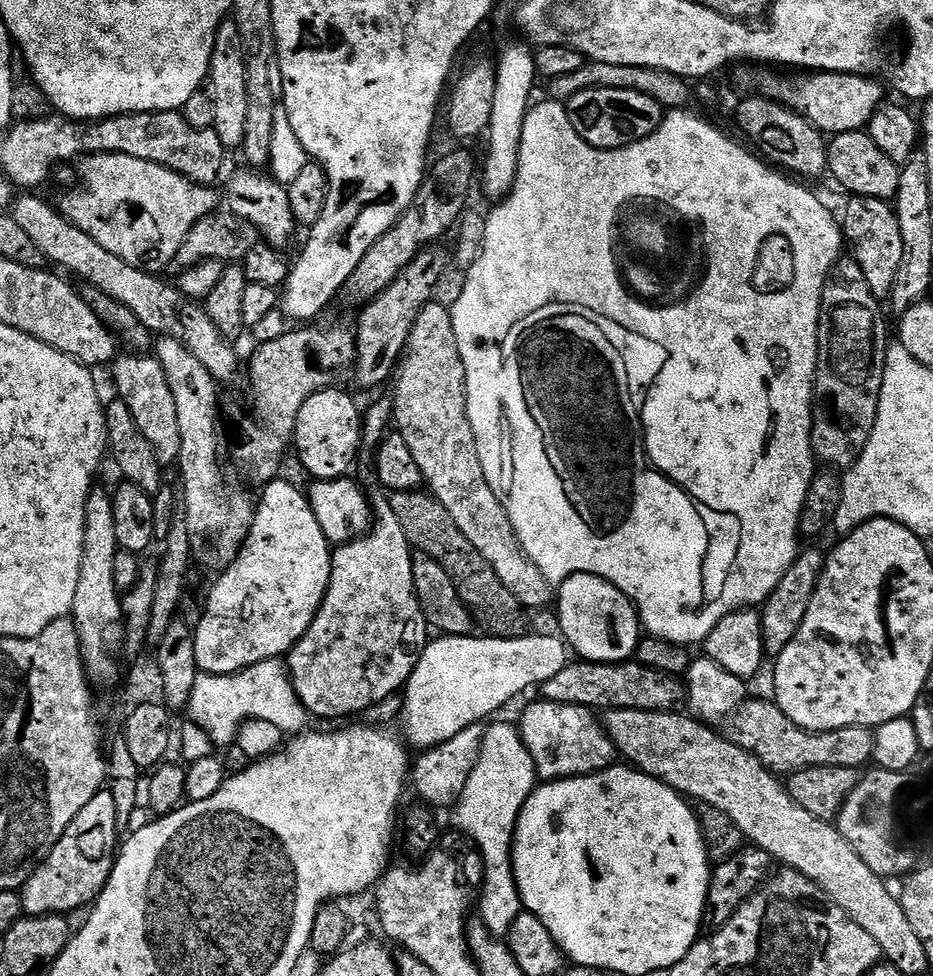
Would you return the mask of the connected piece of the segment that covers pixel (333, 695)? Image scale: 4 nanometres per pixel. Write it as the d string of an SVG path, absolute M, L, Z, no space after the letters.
M387 499L376 500L374 504L374 523L370 531L364 536L352 540L348 544L339 545L332 554L332 569L330 570L330 582L328 583L328 593L320 604L320 609L316 612L314 622L302 634L302 638L294 647L288 651L286 657L286 667L288 675L292 677L292 685L302 702L302 706L313 717L321 716L324 720L340 720L343 716L348 716L351 712L364 712L367 708L372 708L375 704L380 704L383 700L388 700L392 695L399 693L407 684L414 666L419 662L424 648L430 642L430 625L428 619L422 614L422 606L416 597L414 590L414 570L412 569L412 558L414 549L408 543L406 534L402 530L402 522L398 522L398 514L394 514L391 503Z

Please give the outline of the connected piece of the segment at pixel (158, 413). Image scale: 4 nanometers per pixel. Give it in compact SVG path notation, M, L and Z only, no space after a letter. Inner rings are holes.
M121 355L110 368L112 380L116 383L115 395L124 400L126 406L130 406L130 414L134 414L138 430L142 430L142 434L146 434L146 442L154 446L154 454L160 459L161 465L175 465L182 450L182 430L178 430L178 406L174 406L174 394L168 384L166 370L155 355L124 355Z

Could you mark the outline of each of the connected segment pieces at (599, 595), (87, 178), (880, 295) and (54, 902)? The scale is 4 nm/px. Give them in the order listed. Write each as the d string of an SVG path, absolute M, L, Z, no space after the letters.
M574 574L558 585L558 604L560 600L559 635L566 641L573 653L577 652L580 660L593 660L596 664L618 664L628 662L636 655L636 647L642 639L640 617L636 615L636 607L628 601L626 594L618 590L608 580L594 574Z
M104 154L89 156L80 166L84 188L74 189L65 198L64 215L78 230L90 234L98 246L144 272L156 274L159 268L173 263L189 230L221 207L215 187L195 184L166 166L142 158Z
M852 196L842 215L842 235L847 247L852 247L851 259L858 262L862 274L866 274L866 286L874 298L884 302L894 290L894 278L898 278L898 266L902 266L902 229L898 226L895 207L882 198Z
M102 790L94 798L90 798L87 806L82 806L82 814L70 822L70 826L62 834L62 838L54 846L54 850L34 870L34 874L19 889L24 907L25 916L59 916L61 914L73 914L79 908L87 909L96 903L96 898L108 884L112 873L112 866L116 863L118 855L118 840L116 844L116 807L114 798L107 790Z

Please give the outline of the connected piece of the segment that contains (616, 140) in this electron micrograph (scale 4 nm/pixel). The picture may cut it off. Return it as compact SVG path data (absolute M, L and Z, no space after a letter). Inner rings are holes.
M582 90L574 94L574 98L566 101L568 117L570 122L574 122L574 130L587 144L595 148L625 148L658 130L658 126L663 122L666 110L654 100L648 98L646 94L638 94L634 90Z

